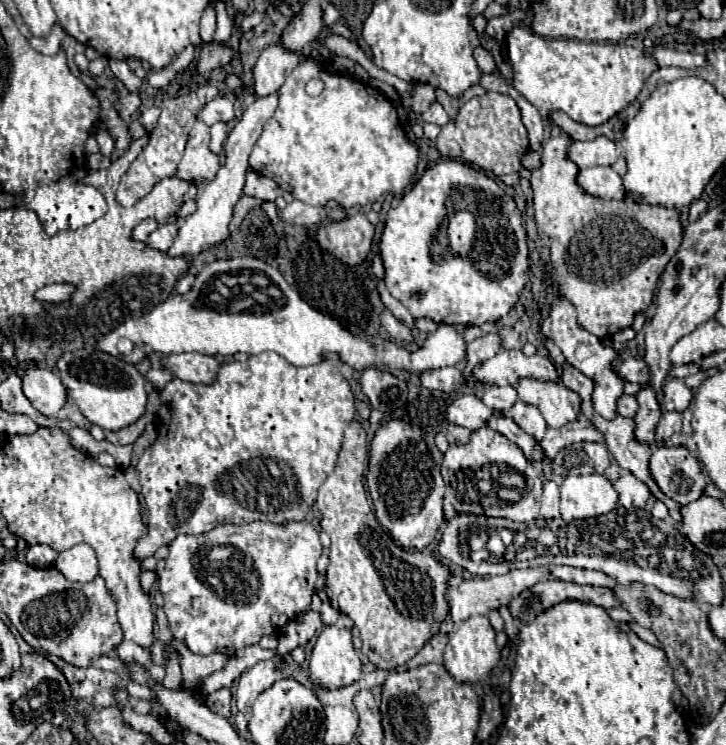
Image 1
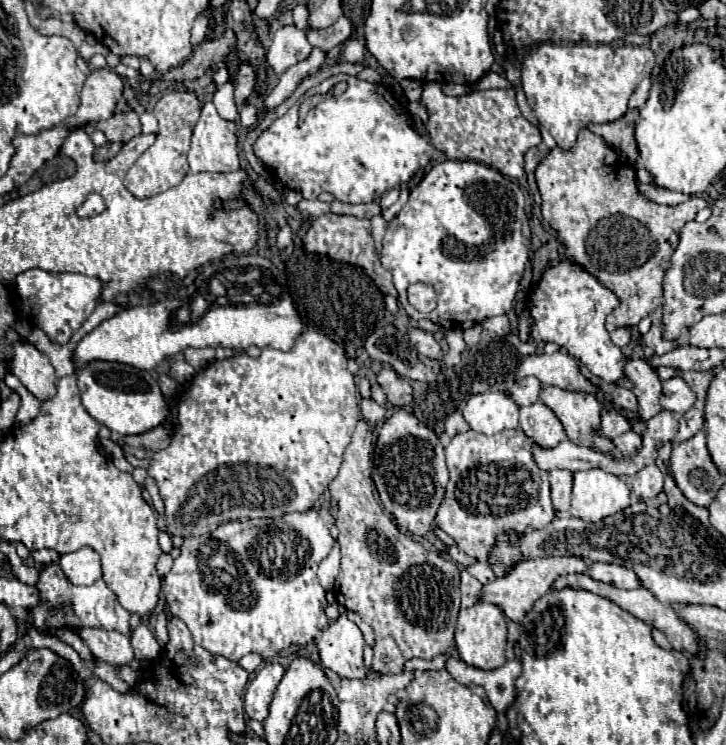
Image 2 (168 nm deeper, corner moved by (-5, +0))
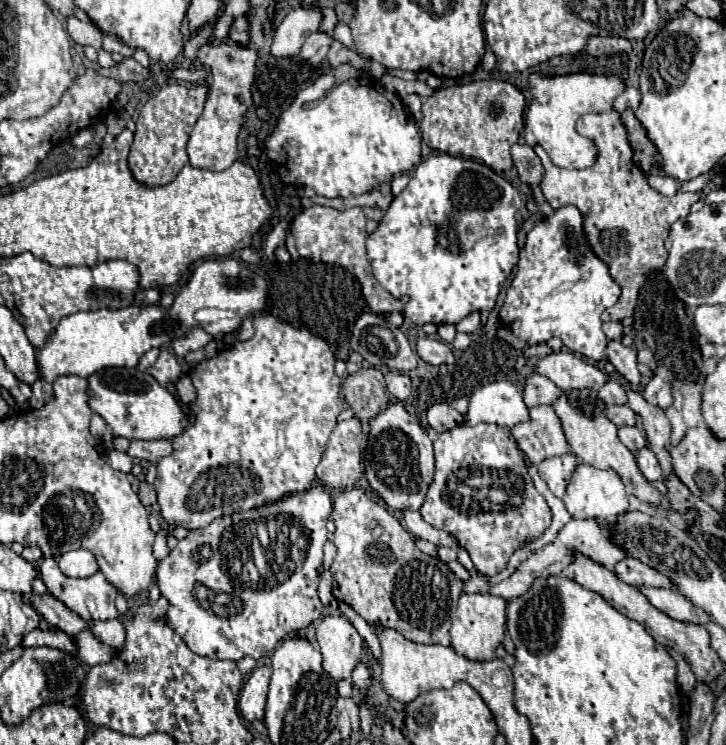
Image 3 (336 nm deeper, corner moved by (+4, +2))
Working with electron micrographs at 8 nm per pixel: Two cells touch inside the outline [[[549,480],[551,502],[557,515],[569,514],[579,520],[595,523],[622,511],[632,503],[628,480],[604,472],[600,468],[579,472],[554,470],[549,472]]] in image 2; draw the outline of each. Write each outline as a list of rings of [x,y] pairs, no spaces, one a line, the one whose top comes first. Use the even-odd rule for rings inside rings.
[[[591,468],[573,472],[569,515],[586,522],[598,522],[631,505],[630,488],[625,477],[620,478]]]
[[[554,470],[549,472],[551,502],[557,515],[567,515],[571,508],[573,472]]]

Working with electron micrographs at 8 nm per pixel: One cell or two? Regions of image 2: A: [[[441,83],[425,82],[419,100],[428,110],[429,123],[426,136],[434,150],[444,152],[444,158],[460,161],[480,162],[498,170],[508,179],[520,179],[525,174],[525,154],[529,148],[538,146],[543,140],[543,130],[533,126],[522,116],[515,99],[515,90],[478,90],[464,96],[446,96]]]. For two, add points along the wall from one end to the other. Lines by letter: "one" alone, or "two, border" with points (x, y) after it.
A: one

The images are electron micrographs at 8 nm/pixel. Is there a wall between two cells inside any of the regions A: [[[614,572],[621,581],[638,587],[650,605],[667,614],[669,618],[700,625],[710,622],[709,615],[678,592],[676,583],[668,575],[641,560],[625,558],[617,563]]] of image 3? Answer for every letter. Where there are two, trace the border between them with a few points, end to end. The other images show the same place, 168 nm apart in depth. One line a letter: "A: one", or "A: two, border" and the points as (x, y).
A: two, border (637, 586), (660, 586), (675, 589)

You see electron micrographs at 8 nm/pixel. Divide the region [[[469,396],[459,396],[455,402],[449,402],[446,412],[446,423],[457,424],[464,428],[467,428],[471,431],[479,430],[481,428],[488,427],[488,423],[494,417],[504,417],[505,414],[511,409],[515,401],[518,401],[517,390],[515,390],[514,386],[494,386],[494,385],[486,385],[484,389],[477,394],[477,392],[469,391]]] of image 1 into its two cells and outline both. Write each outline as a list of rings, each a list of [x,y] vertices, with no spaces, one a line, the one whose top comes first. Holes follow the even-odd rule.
[[[486,385],[479,396],[489,408],[497,409],[504,414],[511,409],[515,401],[518,401],[517,390],[511,385],[504,387]]]
[[[469,391],[469,396],[459,396],[455,402],[449,402],[446,423],[457,424],[471,431],[488,427],[494,417],[504,417],[504,412],[489,408],[477,392]]]

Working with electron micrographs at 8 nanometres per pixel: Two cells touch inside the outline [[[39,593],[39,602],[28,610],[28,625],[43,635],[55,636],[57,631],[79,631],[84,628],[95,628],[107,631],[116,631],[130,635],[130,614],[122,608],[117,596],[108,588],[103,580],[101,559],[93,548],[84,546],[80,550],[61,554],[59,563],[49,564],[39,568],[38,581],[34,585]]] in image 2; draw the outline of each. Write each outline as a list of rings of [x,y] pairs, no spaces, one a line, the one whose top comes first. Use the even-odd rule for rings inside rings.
[[[88,546],[61,554],[59,566],[74,585],[88,586],[98,579],[103,579],[100,556]]]
[[[59,563],[49,564],[39,568],[38,581],[34,585],[39,593],[39,602],[28,610],[28,625],[43,635],[55,636],[57,631],[79,631],[84,628],[95,628],[107,631],[116,631],[130,635],[130,614],[122,608],[117,596],[108,588],[103,579],[94,584],[83,586],[74,585]]]

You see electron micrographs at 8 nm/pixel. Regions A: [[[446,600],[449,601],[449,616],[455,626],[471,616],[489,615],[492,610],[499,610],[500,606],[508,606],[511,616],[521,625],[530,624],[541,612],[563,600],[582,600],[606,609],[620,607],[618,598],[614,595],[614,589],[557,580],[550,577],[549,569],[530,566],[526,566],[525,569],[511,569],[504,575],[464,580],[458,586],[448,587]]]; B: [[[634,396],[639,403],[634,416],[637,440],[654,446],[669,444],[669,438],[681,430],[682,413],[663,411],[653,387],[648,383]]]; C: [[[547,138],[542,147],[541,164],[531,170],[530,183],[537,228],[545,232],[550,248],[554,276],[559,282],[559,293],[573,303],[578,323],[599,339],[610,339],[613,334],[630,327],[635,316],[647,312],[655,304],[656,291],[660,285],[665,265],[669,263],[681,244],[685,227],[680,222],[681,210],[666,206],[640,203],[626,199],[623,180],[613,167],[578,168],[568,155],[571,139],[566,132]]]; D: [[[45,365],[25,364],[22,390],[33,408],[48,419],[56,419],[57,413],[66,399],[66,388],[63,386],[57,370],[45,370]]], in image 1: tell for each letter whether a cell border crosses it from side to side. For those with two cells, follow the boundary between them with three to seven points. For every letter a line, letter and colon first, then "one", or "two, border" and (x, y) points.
A: two, border (550, 577), (539, 580), (531, 587), (527, 587), (509, 606)
B: two, border (663, 411), (653, 431), (657, 443)
C: two, border (581, 170), (577, 174), (576, 181), (590, 195), (607, 199), (625, 198)
D: one

